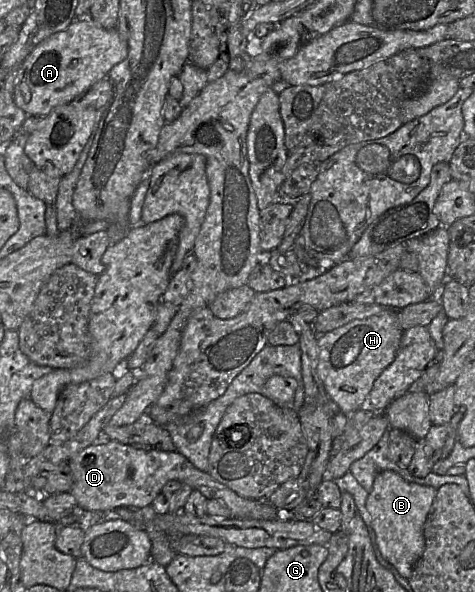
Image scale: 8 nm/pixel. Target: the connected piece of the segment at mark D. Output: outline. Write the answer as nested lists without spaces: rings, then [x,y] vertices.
[[[109,441],[108,443],[92,444],[83,449],[68,461],[68,466],[73,474],[73,485],[69,492],[75,498],[76,506],[85,511],[104,512],[118,508],[141,509],[150,506],[155,497],[161,493],[163,486],[167,482],[175,480],[199,491],[208,500],[224,502],[234,519],[276,520],[278,518],[277,508],[272,503],[239,496],[224,484],[214,480],[208,472],[205,473],[195,468],[177,451],[163,452],[141,449]]]

